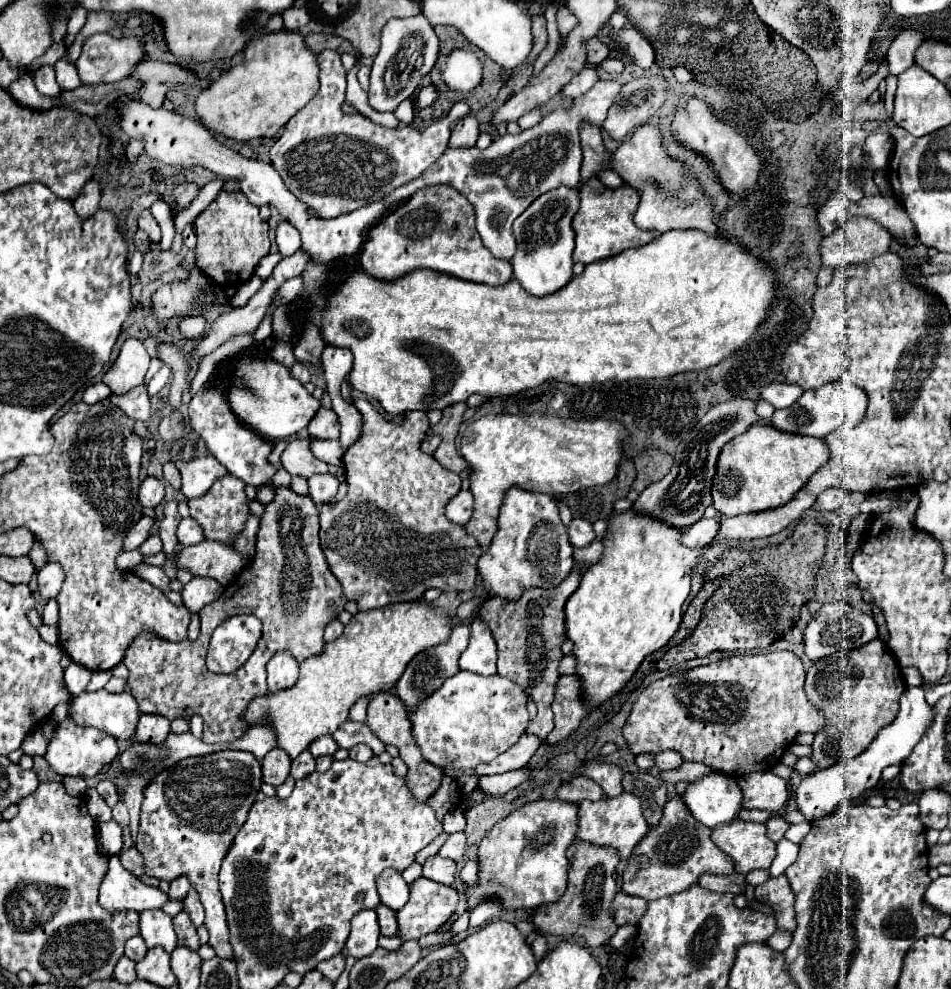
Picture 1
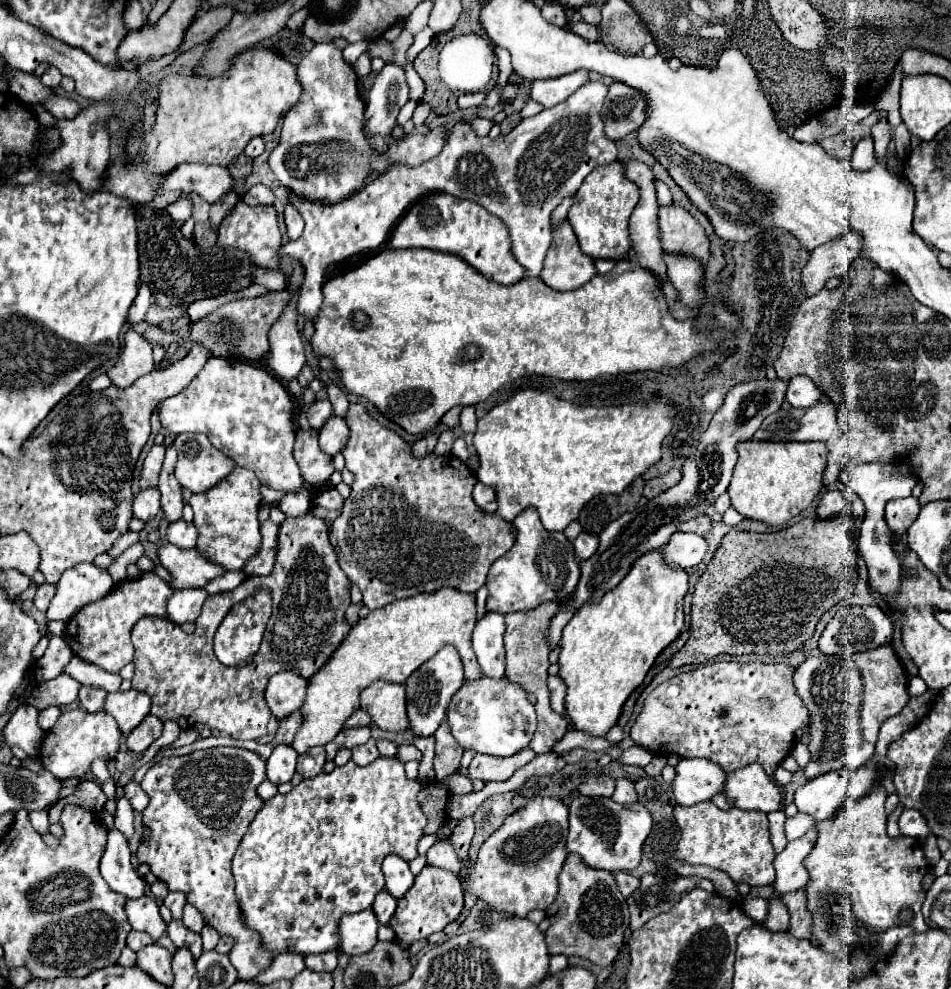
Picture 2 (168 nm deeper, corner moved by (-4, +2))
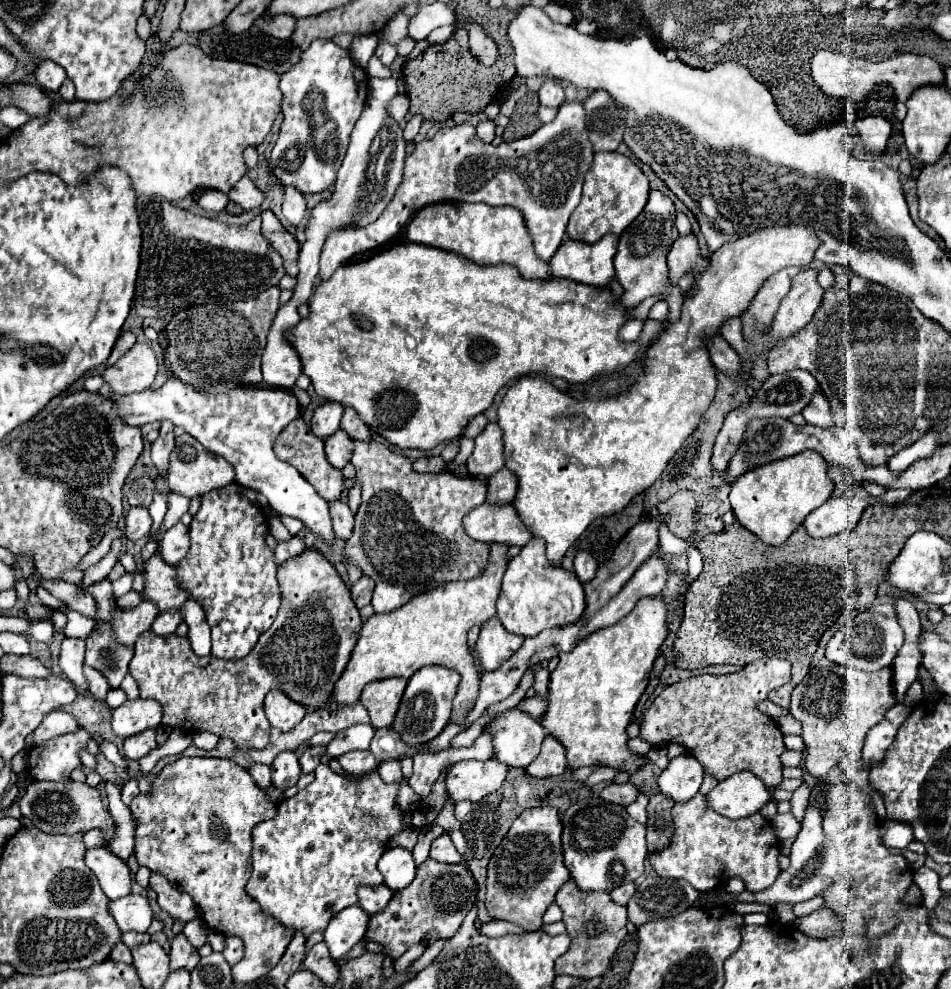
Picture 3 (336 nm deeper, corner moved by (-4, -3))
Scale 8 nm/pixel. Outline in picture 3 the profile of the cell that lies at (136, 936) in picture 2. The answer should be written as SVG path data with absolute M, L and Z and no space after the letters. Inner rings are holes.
M124 932L122 934L122 942L128 946L128 948L134 948L134 946L140 946L140 944L148 944L150 942L150 934L146 932Z

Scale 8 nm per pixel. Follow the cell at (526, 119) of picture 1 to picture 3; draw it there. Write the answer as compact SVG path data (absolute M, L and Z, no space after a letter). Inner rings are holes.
M548 80L542 84L542 88L538 90L540 96L540 104L542 106L562 106L564 104L564 90L560 84L556 84L554 80Z

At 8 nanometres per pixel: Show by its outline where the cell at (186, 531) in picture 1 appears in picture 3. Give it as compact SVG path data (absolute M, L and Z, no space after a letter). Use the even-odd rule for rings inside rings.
M178 522L176 526L172 526L170 530L166 530L160 538L160 544L158 544L158 554L160 558L170 564L170 566L176 566L188 552L188 528Z

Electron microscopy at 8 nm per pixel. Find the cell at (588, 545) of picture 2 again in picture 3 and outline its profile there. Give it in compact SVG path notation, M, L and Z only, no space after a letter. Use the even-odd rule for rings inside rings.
M578 552L576 558L574 558L574 570L576 570L576 576L578 580L584 584L588 580L592 580L592 576L596 576L596 560L592 558L592 554L588 552Z

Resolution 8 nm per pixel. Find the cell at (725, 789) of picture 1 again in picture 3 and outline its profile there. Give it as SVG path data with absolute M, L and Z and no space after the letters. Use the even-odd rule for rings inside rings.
M688 752L672 758L664 772L658 776L658 786L664 794L670 794L674 802L688 802L698 794L704 778L702 764Z

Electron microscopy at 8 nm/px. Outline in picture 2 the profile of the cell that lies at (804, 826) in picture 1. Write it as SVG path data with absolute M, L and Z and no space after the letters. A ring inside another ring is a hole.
M796 813L794 817L786 819L786 839L798 839L802 835L806 835L812 827L816 827L816 819L810 819L810 815L804 813Z

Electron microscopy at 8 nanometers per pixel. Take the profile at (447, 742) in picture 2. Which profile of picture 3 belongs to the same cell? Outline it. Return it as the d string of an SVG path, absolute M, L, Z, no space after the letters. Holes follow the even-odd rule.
M492 544L488 568L480 572L478 578L466 582L448 582L446 586L442 584L442 588L434 588L432 592L414 596L408 604L390 614L372 614L362 624L358 644L344 674L336 682L332 698L340 704L354 704L368 682L390 676L408 680L422 666L436 664L460 674L460 684L453 699L452 718L454 722L462 722L472 710L480 688L478 672L468 652L466 634L472 626L484 624L496 616L496 600L502 576L508 566L508 548L508 544Z

